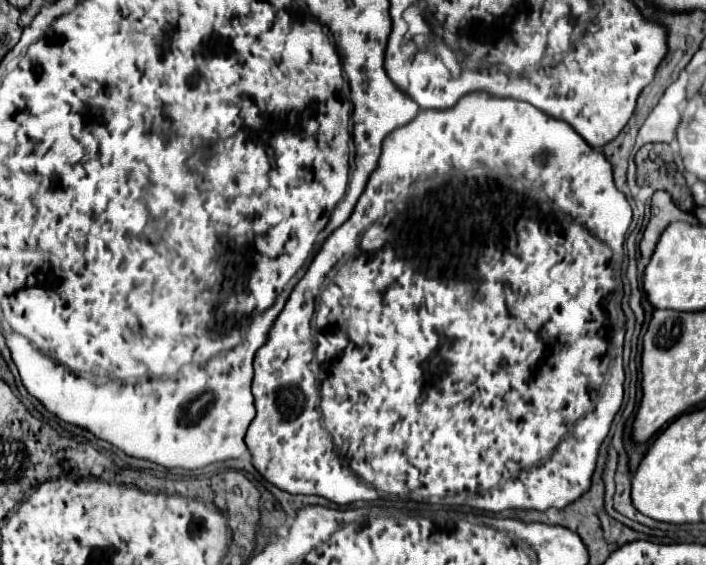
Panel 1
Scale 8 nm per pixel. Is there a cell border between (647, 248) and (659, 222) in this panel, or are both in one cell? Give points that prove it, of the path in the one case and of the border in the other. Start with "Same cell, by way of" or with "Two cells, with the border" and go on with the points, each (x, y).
Same cell, by way of (651, 235)

